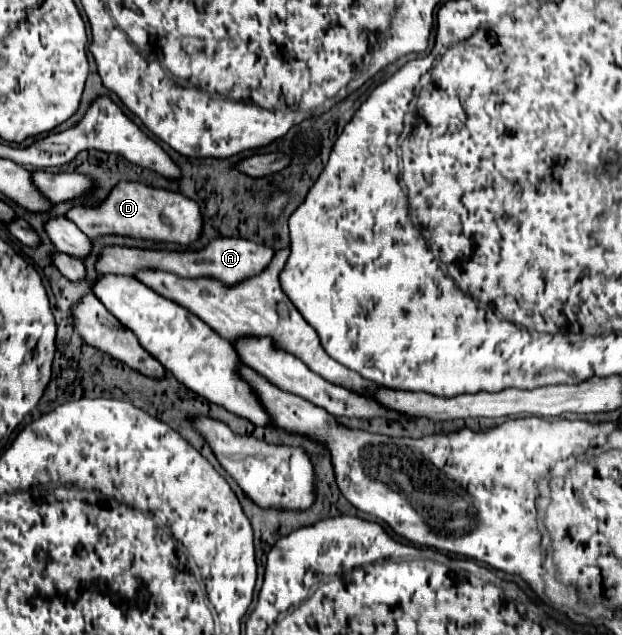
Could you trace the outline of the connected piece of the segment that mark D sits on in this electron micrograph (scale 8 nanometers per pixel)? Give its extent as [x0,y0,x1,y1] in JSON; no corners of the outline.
[66,182,202,246]

